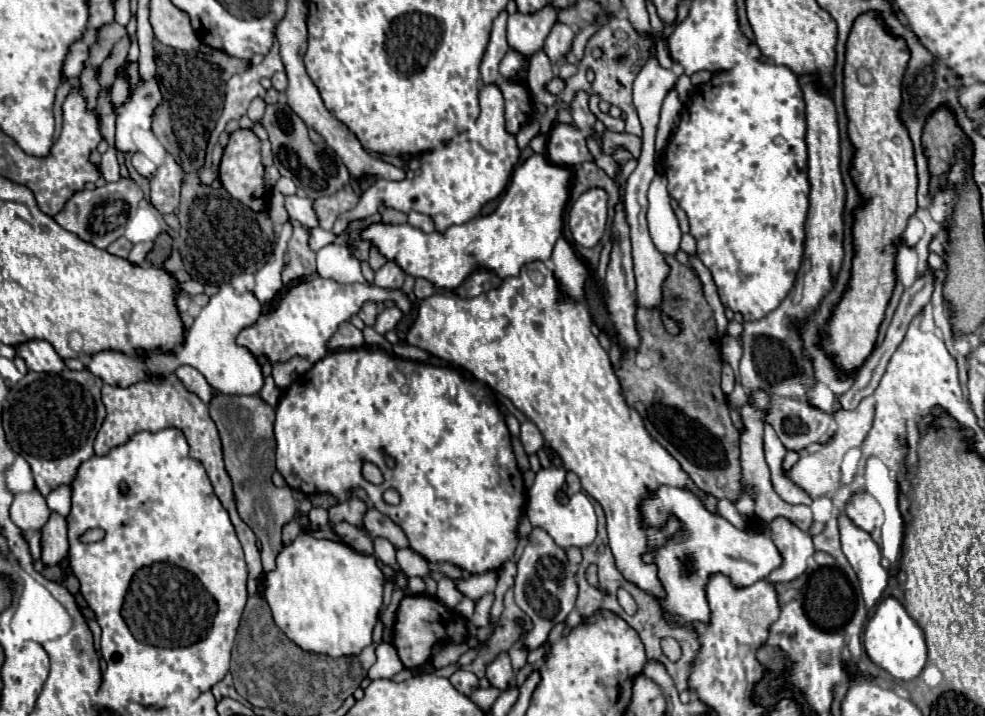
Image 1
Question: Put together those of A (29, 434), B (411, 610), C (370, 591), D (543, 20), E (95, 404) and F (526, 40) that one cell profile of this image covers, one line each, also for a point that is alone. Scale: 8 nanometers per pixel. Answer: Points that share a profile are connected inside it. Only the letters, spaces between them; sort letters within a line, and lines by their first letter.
A E
B
C
D F

